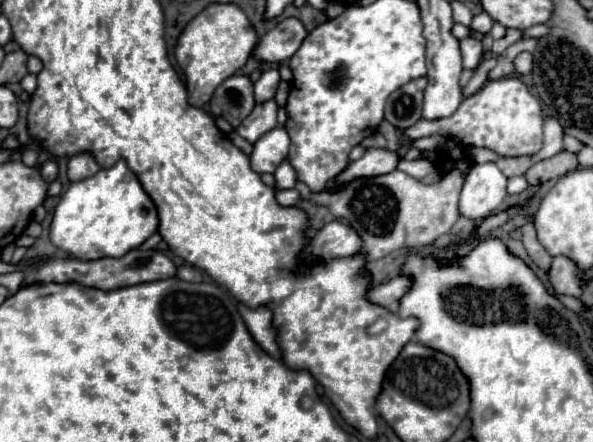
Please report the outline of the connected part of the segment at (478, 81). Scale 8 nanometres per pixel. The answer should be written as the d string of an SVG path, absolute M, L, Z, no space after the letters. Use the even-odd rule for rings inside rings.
M483 59L481 63L479 63L479 67L475 69L475 73L473 73L473 77L471 77L471 81L467 83L467 87L463 89L463 97L471 97L475 91L479 91L483 85L485 85L485 81L487 81L487 73L489 73L489 69L493 69L495 67L495 59Z

